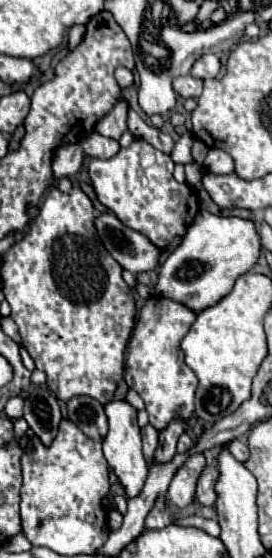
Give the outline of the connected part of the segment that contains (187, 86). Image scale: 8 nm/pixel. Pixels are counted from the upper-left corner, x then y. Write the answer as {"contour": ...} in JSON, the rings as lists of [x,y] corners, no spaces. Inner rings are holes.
{"contour":[[[183,75],[183,77],[177,77],[173,79],[173,89],[177,95],[181,97],[199,97],[201,95],[201,89],[203,89],[203,81],[201,79],[195,79],[191,75]]]}

